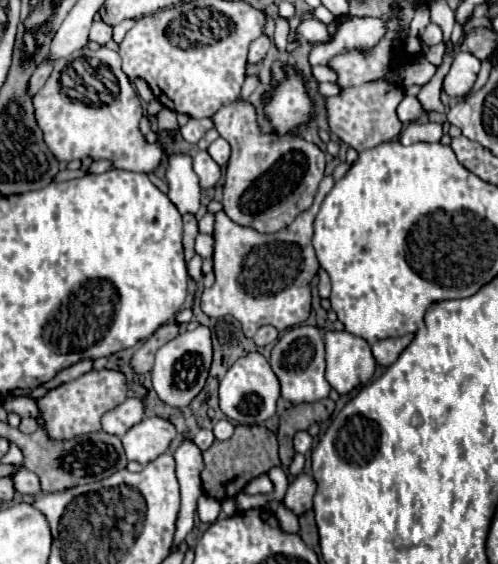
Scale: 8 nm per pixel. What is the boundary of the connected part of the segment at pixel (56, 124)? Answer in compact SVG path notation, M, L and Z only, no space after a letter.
M83 47L71 53L69 57L59 59L47 83L33 97L33 103L35 103L37 123L43 129L43 139L59 161L73 161L73 159L87 159L87 157L95 161L109 159L115 163L117 169L153 173L159 167L159 163L165 159L161 147L157 143L149 145L145 137L139 133L139 121L141 121L139 95L131 85L131 81L127 79L127 75L121 71L121 57L117 51L111 51L107 47L91 51Z

